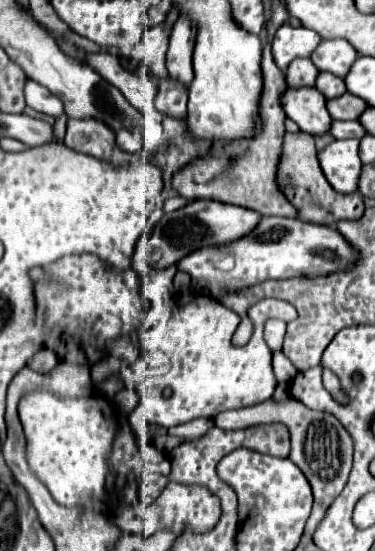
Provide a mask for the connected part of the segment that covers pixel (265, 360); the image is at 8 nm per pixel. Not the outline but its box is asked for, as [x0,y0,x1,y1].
[91,293,297,448]

